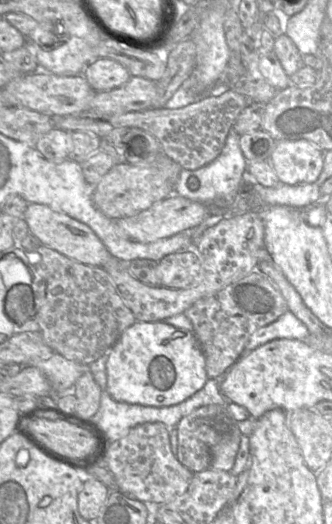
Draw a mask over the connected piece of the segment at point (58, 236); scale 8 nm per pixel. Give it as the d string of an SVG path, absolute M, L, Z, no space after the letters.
M29 203L22 219L27 223L30 233L37 237L42 245L72 260L85 265L103 267L112 257L104 244L87 225L68 215L55 212L46 205Z

